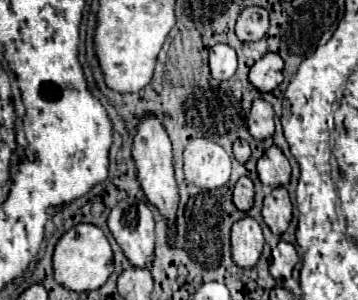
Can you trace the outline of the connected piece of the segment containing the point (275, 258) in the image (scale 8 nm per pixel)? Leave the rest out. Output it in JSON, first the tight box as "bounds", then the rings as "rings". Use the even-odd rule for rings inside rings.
{"bounds":[269,240,298,279],"rings":[[[280,240],[280,244],[272,250],[269,272],[275,279],[289,279],[298,261],[296,248],[292,244]]]}

